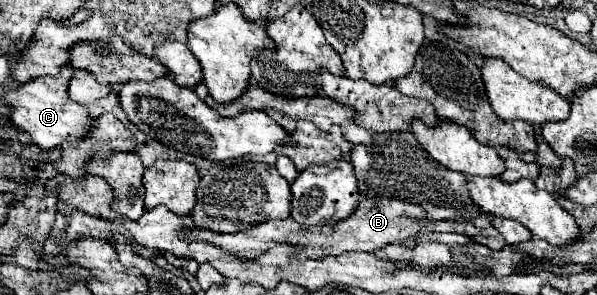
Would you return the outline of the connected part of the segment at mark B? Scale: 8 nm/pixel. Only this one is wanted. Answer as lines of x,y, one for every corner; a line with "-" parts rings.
363,197
359,207
355,209
355,213
351,213
347,219
335,223
335,225
325,225
325,227
301,227
301,225
291,225
291,219
285,221
265,221
259,225
253,225
249,229
243,229
239,233
233,235
223,235
223,233
213,233
207,229
191,229
189,235
185,235
185,239
197,239
197,241
205,241
209,245
217,245
221,251
233,255
233,257
241,257
245,261
253,261
257,259
261,253
267,253
275,243
287,243
297,247
295,257
299,261
307,261
307,259
321,259
327,255
341,255
345,251
365,251
365,253
373,253
385,245
391,243
399,243
405,247
413,247
413,239
415,235
427,233
427,231
437,231
437,233
461,233
467,237
477,239
481,235
481,243
493,251
499,251
505,247
505,239
501,237
501,233
491,225
491,217
487,213
481,213
477,217
477,221
467,223
467,221
419,221
419,205
407,203
407,201
395,201
395,199
371,199
371,197

